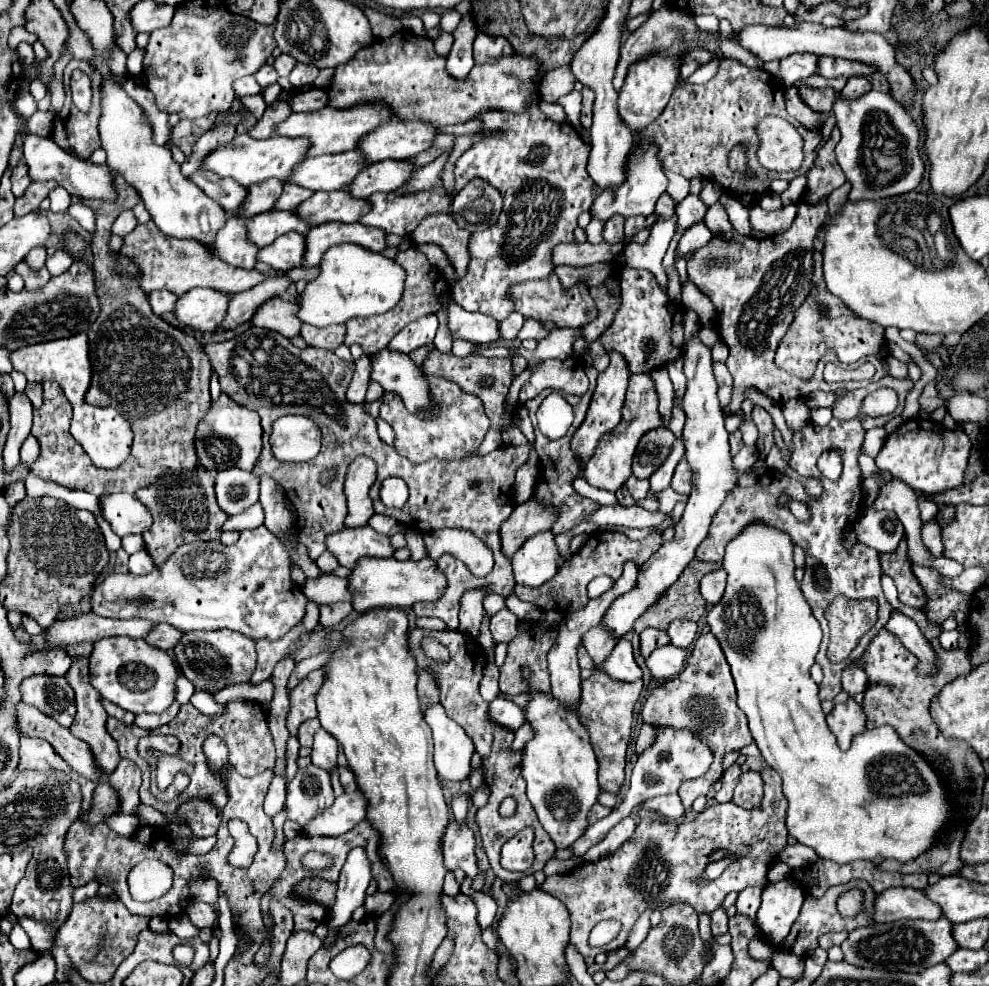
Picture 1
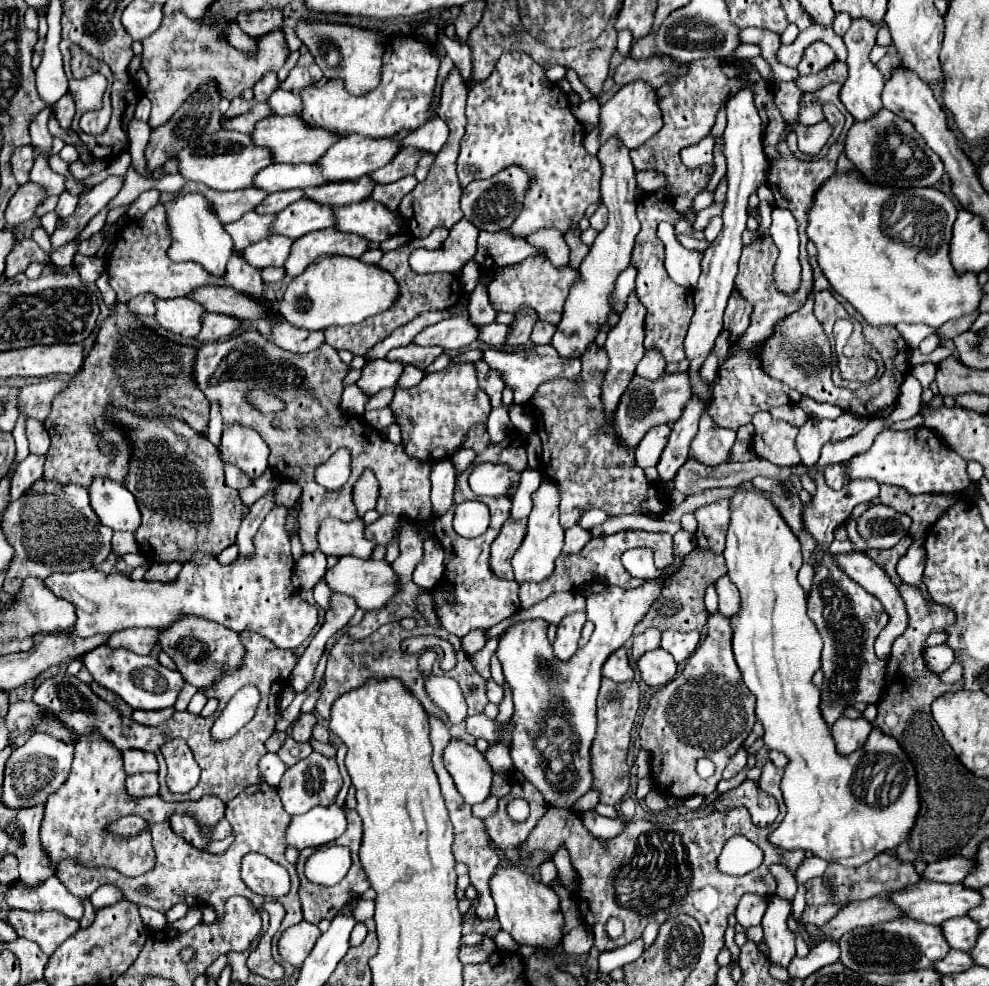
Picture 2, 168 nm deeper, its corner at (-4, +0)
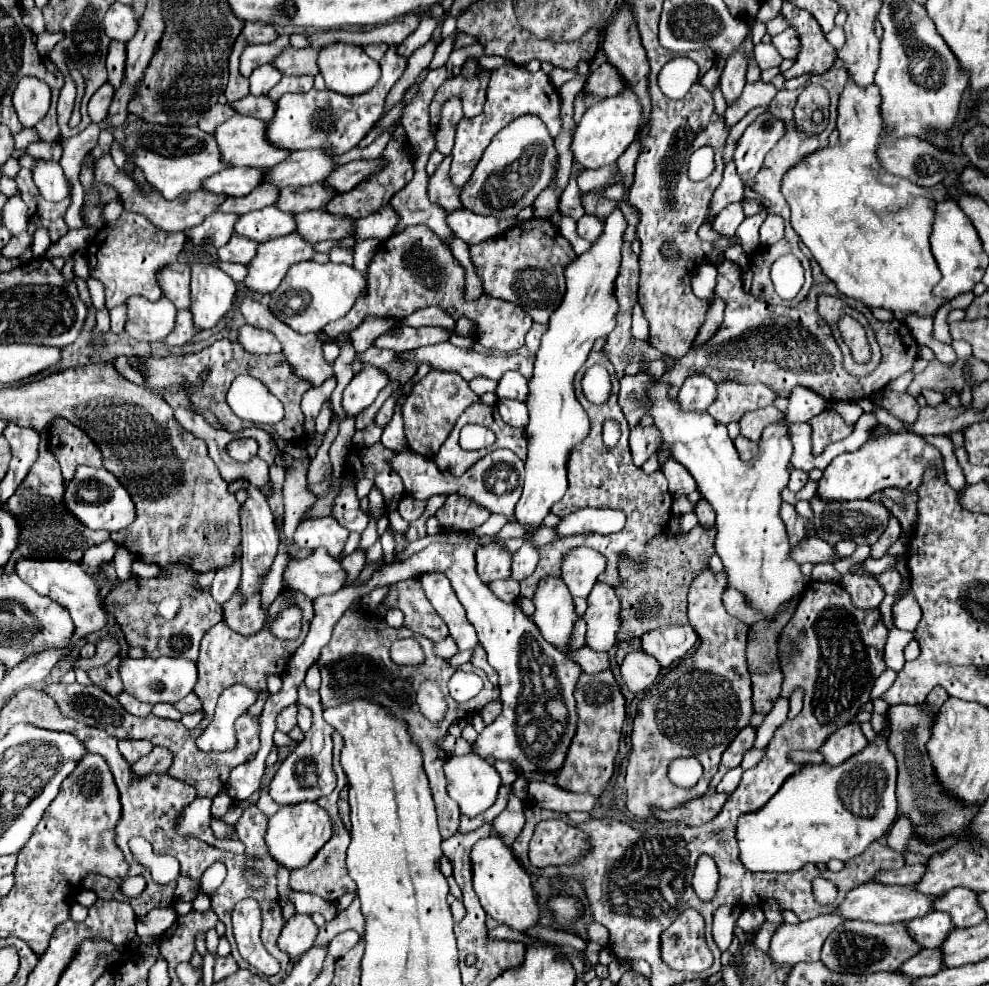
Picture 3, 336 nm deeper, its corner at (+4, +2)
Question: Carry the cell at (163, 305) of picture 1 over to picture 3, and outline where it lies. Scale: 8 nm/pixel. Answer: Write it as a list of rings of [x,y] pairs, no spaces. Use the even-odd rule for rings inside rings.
[[[125,305],[111,309],[111,333],[121,333],[123,327],[125,327],[125,319],[127,319]]]

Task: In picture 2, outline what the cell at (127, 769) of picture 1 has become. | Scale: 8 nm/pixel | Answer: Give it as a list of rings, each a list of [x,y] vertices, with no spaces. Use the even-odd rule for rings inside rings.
[[[127,749],[123,751],[123,765],[127,775],[139,775],[139,773],[153,773],[157,771],[157,759],[153,753]]]

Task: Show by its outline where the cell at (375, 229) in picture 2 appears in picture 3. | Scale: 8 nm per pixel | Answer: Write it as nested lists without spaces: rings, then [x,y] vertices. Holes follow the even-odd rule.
[[[325,209],[295,213],[295,223],[297,233],[313,245],[325,239],[343,239],[351,235],[353,229],[353,221],[335,221],[335,217],[331,217]]]

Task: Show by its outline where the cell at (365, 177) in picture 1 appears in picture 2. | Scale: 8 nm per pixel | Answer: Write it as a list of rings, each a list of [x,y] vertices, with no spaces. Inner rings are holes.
[[[367,175],[363,179],[355,181],[335,181],[335,183],[325,183],[323,187],[309,187],[305,189],[305,197],[315,199],[319,203],[331,203],[333,207],[357,203],[363,199],[369,199],[375,189],[375,181]]]

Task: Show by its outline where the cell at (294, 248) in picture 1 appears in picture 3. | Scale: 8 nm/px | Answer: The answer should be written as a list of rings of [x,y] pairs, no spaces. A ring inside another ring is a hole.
[[[231,237],[227,245],[217,249],[217,257],[221,261],[231,261],[231,263],[243,263],[247,265],[247,261],[251,261],[251,257],[255,257],[255,241],[247,241],[245,237]]]

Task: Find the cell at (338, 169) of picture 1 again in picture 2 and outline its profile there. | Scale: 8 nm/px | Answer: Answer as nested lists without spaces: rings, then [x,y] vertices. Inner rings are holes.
[[[271,163],[255,179],[255,187],[267,193],[321,187],[323,183],[327,181],[323,179],[319,163]]]

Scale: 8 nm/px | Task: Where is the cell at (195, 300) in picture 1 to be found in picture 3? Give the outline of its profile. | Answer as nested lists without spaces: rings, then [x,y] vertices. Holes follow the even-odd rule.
[[[129,297],[125,331],[137,341],[161,341],[173,331],[177,309],[171,301],[161,297],[151,303],[143,297]]]

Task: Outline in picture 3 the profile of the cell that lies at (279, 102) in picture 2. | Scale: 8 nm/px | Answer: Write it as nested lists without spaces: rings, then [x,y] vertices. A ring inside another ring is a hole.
[[[245,95],[239,101],[233,101],[231,107],[239,113],[239,115],[249,115],[249,117],[257,117],[261,121],[269,121],[275,115],[275,103],[271,103],[271,99],[267,95],[255,97],[255,95]]]

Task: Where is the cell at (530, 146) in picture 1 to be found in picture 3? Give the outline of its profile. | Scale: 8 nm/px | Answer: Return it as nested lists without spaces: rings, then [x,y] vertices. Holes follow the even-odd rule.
[[[503,65],[503,67],[493,71],[491,81],[489,81],[489,89],[487,89],[487,101],[485,101],[483,113],[479,113],[473,119],[461,119],[459,125],[457,125],[455,147],[453,147],[453,153],[451,153],[451,157],[453,157],[453,161],[451,161],[451,181],[457,187],[463,187],[469,181],[479,157],[483,155],[483,149],[515,117],[535,113],[543,119],[543,123],[547,125],[547,129],[553,137],[559,133],[559,129],[561,129],[559,93],[553,85],[551,87],[549,85],[551,85],[551,81],[543,71],[537,71],[533,75],[533,73],[529,73],[529,71],[525,71],[517,65]]]

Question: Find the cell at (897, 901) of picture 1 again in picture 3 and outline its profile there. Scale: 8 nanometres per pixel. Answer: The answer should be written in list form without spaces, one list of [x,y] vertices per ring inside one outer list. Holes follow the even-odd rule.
[[[819,915],[815,919],[789,925],[783,923],[769,943],[769,959],[775,967],[793,967],[795,963],[819,961],[821,945],[835,927],[845,919],[835,915]]]

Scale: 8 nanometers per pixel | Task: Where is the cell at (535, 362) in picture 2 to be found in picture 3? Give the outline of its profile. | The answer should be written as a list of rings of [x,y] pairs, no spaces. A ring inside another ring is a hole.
[[[449,341],[437,343],[437,345],[429,345],[429,347],[419,347],[419,349],[401,353],[399,359],[401,359],[403,363],[417,363],[417,365],[427,363],[427,365],[429,365],[431,369],[435,369],[435,371],[455,371],[455,373],[459,373],[465,381],[471,381],[473,377],[487,377],[487,379],[499,381],[505,371],[519,371],[523,377],[531,379],[533,361],[535,361],[533,357],[519,355],[519,353],[515,353],[515,355],[483,355],[483,353],[477,353],[477,351],[465,351],[465,349],[459,349],[459,347],[451,345]]]

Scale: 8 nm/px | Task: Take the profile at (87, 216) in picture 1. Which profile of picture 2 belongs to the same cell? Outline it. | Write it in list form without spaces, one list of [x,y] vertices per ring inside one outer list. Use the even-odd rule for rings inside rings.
[[[61,193],[59,195],[59,203],[57,203],[57,215],[63,219],[63,217],[67,217],[67,213],[73,213],[75,211],[75,207],[77,207],[77,197],[73,197],[73,195],[69,195],[69,193]]]

